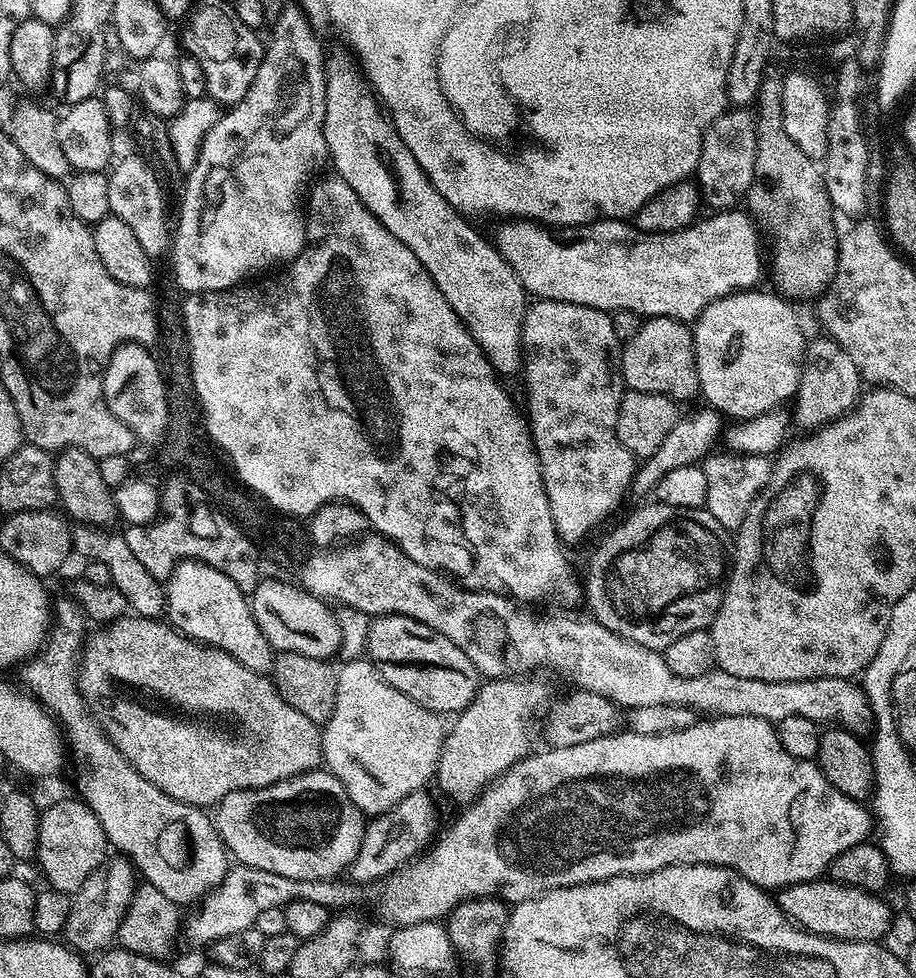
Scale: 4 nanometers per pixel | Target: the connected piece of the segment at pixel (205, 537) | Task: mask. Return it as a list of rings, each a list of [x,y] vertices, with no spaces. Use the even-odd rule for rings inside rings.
[[[164,480],[159,494],[160,517],[150,524],[127,525],[122,532],[126,546],[130,546],[130,554],[134,554],[134,558],[138,558],[138,562],[142,562],[142,566],[146,566],[156,580],[167,581],[182,560],[200,560],[206,566],[226,574],[226,578],[230,578],[230,582],[234,582],[234,586],[245,594],[251,594],[260,585],[261,553],[248,533],[231,516],[220,520],[224,512],[211,504],[207,508],[196,508],[196,512],[192,512],[192,520],[184,525],[184,492],[180,492],[180,484],[170,484]]]

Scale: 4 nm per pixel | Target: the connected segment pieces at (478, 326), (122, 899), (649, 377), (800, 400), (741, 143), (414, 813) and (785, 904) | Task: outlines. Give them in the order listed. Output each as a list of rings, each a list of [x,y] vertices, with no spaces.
[[[347,51],[336,52],[327,57],[326,71],[326,114],[324,115],[324,137],[328,147],[328,160],[333,164],[335,175],[358,194],[358,198],[422,262],[426,274],[434,278],[434,286],[442,290],[442,298],[450,302],[454,314],[468,328],[480,344],[481,350],[491,362],[493,368],[501,377],[507,378],[521,371],[522,348],[524,338],[524,316],[530,307],[530,297],[524,291],[518,274],[502,258],[502,254],[496,249],[491,239],[483,240],[480,232],[472,224],[467,224],[465,217],[457,212],[456,207],[430,182],[430,178],[418,166],[416,157],[402,142],[399,130],[390,119],[389,113],[382,107],[375,91],[370,87],[363,71],[358,67],[357,61]]]
[[[105,859],[100,868],[94,870],[94,874],[90,874],[90,878],[86,878],[86,882],[82,882],[82,886],[72,896],[70,918],[66,918],[62,936],[77,953],[99,954],[116,940],[116,932],[130,906],[132,893],[138,887],[138,876],[133,865],[127,859],[116,859],[120,860]]]
[[[653,316],[640,325],[638,334],[630,338],[622,348],[624,383],[631,391],[662,394],[683,402],[700,391],[696,369],[696,343],[692,340],[693,329],[683,320]]]
[[[820,334],[817,340],[809,339],[804,349],[804,362],[800,369],[800,381],[796,387],[796,395],[794,405],[796,409],[791,409],[790,420],[793,425],[796,424],[800,430],[815,430],[823,428],[825,424],[831,420],[836,420],[840,416],[844,416],[847,412],[852,411],[856,406],[856,401],[862,395],[862,377],[858,366],[854,366],[854,358],[850,358],[850,354],[846,354],[846,350],[842,350],[842,346],[831,336]]]
[[[733,107],[704,131],[702,150],[694,176],[702,189],[702,200],[712,210],[732,210],[745,199],[754,178],[756,117],[748,108]]]
[[[421,790],[402,798],[389,812],[371,817],[365,823],[362,846],[350,869],[350,876],[357,884],[371,884],[396,872],[405,864],[416,859],[433,843],[437,835],[436,804],[432,801],[431,791]]]
[[[821,878],[791,884],[789,888],[781,888],[778,892],[778,903],[788,919],[794,924],[805,928],[807,932],[813,932],[819,936],[828,936],[832,940],[854,940],[857,942],[880,942],[884,935],[892,928],[892,908],[884,901],[883,895],[875,892],[867,892],[861,888],[852,888],[849,884],[837,884],[831,878]]]

